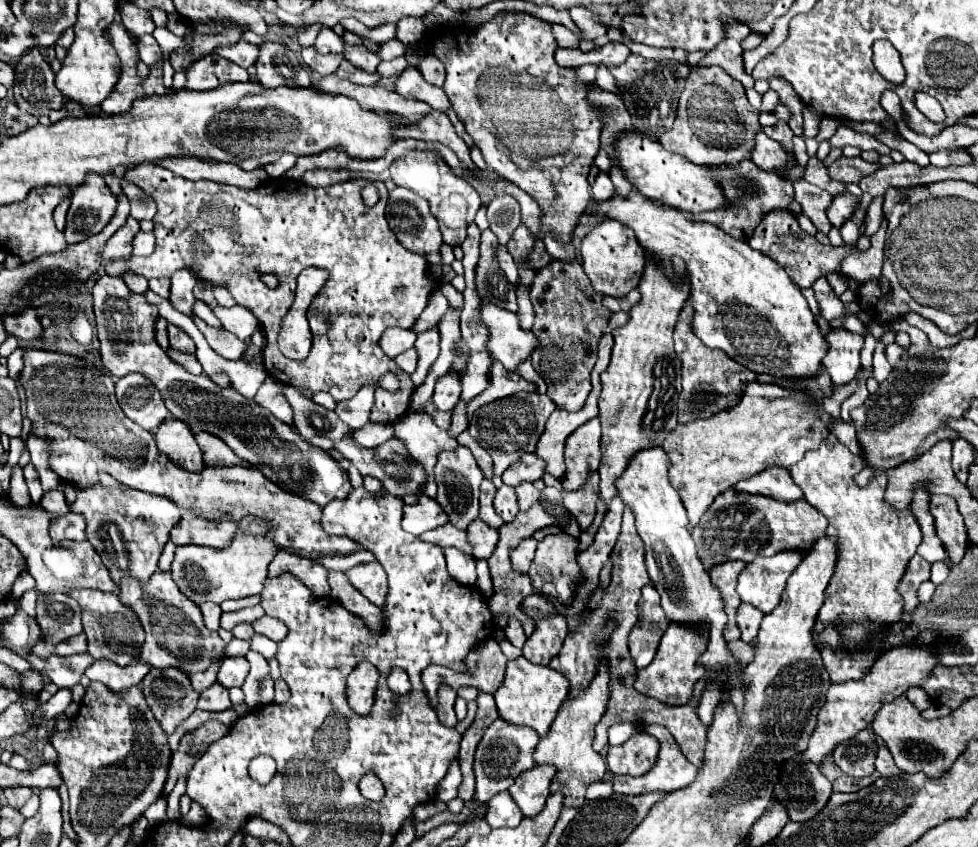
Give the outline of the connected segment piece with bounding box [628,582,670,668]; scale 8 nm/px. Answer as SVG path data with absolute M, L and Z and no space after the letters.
M652 582L646 584L642 590L638 610L640 610L640 616L632 634L628 636L628 646L636 662L636 668L644 668L654 660L658 642L670 624L668 616L660 606L660 594L656 594L656 588L652 586Z

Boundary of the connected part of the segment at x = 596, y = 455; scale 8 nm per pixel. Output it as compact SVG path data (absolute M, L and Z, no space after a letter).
M592 418L590 422L582 424L580 428L576 428L570 436L568 436L568 442L566 442L566 484L564 488L566 490L578 490L584 486L588 474L592 470L598 468L600 464L600 420L598 418Z

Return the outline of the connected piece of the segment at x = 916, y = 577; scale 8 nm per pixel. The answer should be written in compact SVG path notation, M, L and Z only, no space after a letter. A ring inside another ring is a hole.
M918 554L912 556L912 560L908 562L906 566L906 572L904 572L904 578L900 580L900 596L904 598L904 612L912 612L916 610L918 606L918 596L916 596L916 590L922 582L926 582L930 576L930 564L920 558Z

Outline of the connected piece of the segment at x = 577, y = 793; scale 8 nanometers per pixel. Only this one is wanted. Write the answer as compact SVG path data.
M600 658L598 660L598 668L596 668L596 676L594 680L588 684L588 688L584 688L578 696L568 696L562 704L562 708L558 710L548 736L544 736L534 752L534 760L536 764L554 764L558 768L558 774L555 774L550 784L550 791L560 791L564 794L564 806L584 806L586 798L586 780L590 782L594 778L600 780L606 774L606 762L604 758L592 748L594 742L594 726L600 722L600 718L604 716L608 698L610 698L610 676L608 676L608 660Z

